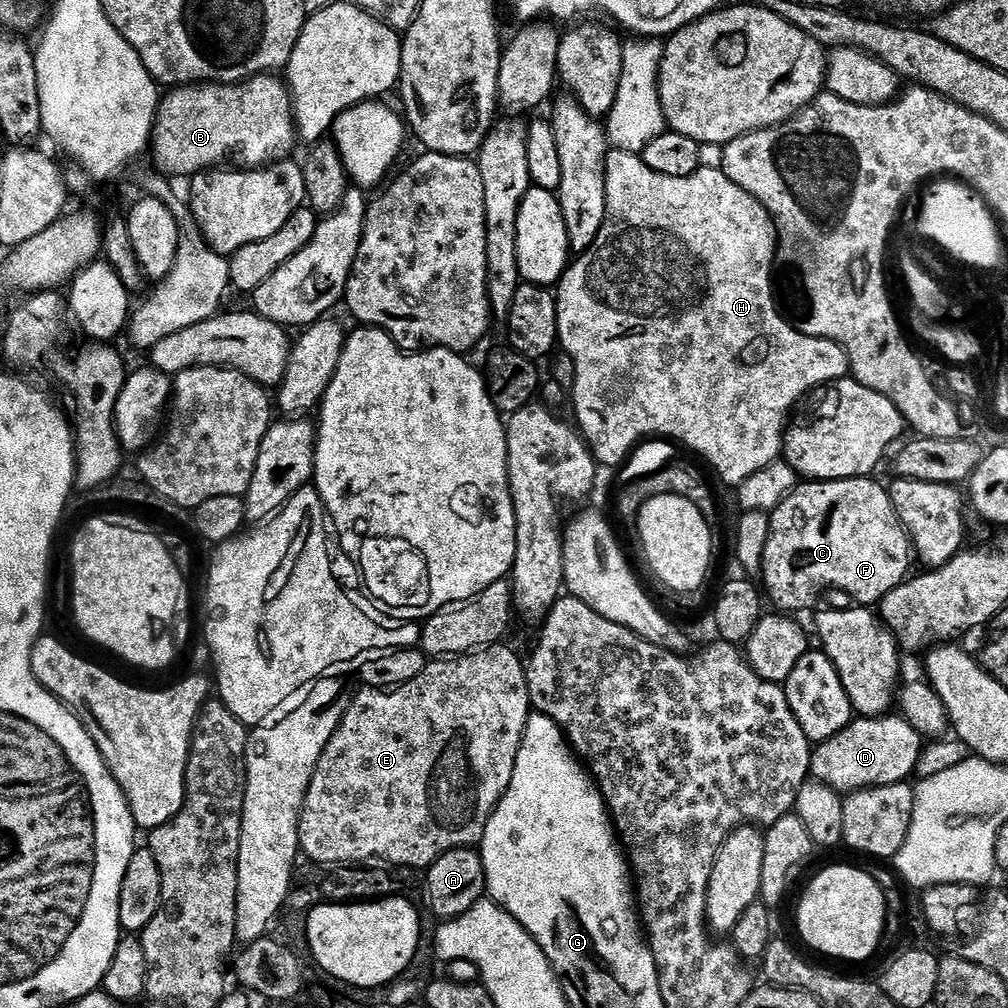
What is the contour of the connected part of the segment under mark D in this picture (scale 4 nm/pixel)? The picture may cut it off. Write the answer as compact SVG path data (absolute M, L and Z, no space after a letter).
M889 714L875 718L856 718L851 724L847 724L838 734L834 734L828 740L821 740L812 750L811 779L820 780L826 786L841 794L861 792L863 788L877 788L887 784L902 784L911 777L916 768L916 762L920 752L924 749L925 741L906 722L903 715Z

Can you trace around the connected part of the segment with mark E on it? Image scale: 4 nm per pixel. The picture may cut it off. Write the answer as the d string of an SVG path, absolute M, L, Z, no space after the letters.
M504 642L490 644L486 648L460 654L455 658L433 659L425 663L422 674L410 682L397 684L391 690L364 686L351 697L348 713L330 738L314 770L314 778L300 812L300 847L309 861L317 864L351 864L353 860L389 860L391 864L424 870L450 850L479 845L496 803L504 797L504 791L510 786L510 778L514 778L514 762L518 758L524 727L532 708L525 661L522 656L520 660L519 654L506 645Z

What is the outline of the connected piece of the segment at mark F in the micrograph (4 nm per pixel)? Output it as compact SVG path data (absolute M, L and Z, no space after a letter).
M860 477L807 481L794 487L798 492L804 492L808 500L824 500L824 508L828 508L828 512L816 512L816 516L836 516L836 536L844 536L844 588L840 594L848 598L854 597L853 601L860 606L877 605L885 594L907 579L910 562L912 563L911 540L901 526L888 489L883 483L880 485L874 481L871 477Z

